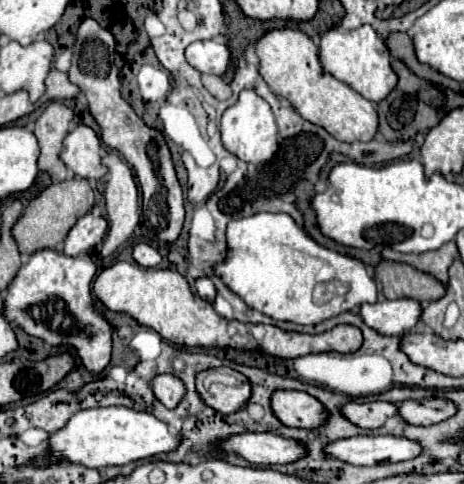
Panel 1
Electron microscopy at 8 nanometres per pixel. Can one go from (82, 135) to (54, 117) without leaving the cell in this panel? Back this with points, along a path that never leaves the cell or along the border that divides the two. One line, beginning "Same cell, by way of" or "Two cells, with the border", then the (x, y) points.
Two cells, with the border (70, 172), (67, 166), (65, 166), (65, 163), (59, 158), (59, 156), (62, 150), (63, 140), (67, 137), (68, 131), (70, 131), (72, 128)

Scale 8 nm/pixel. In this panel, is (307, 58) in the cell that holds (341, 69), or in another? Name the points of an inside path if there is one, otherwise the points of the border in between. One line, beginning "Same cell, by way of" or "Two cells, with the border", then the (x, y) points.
Two cells, with the border (318, 46), (318, 57), (325, 72), (332, 74), (337, 80), (345, 82), (347, 86), (359, 92), (369, 102), (377, 104)

